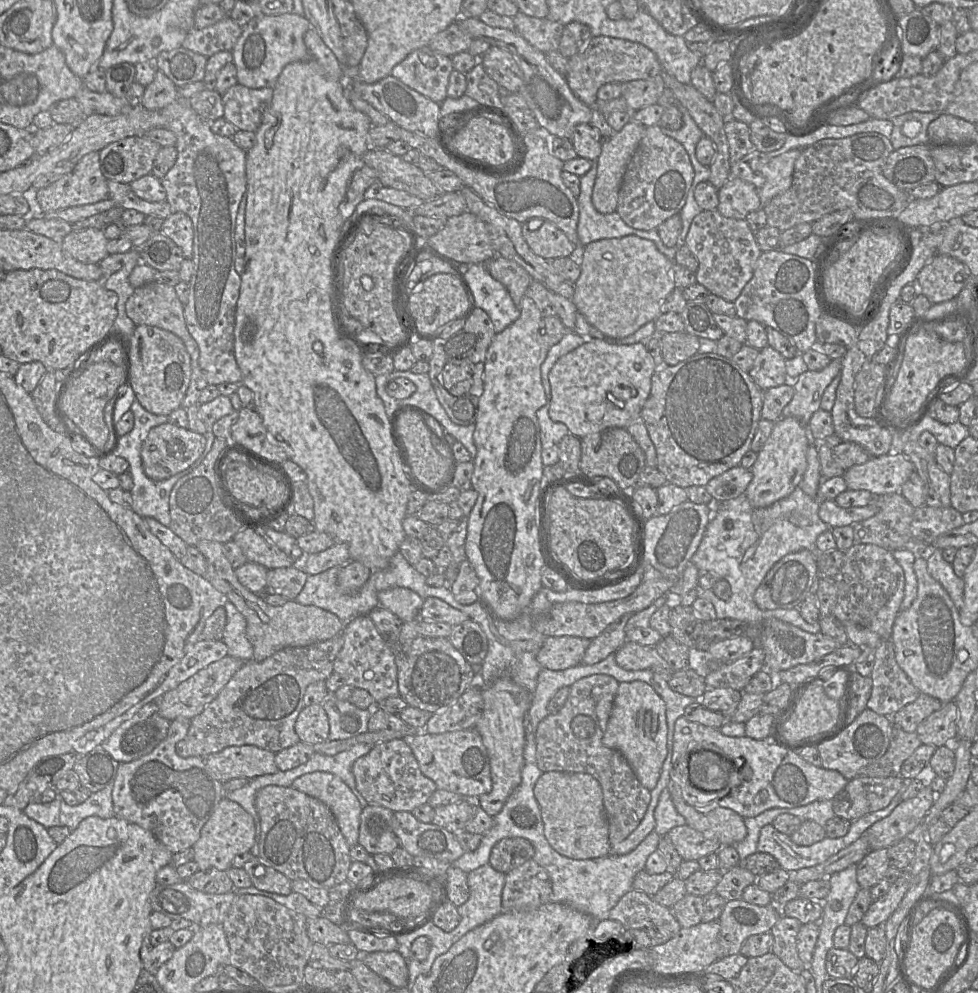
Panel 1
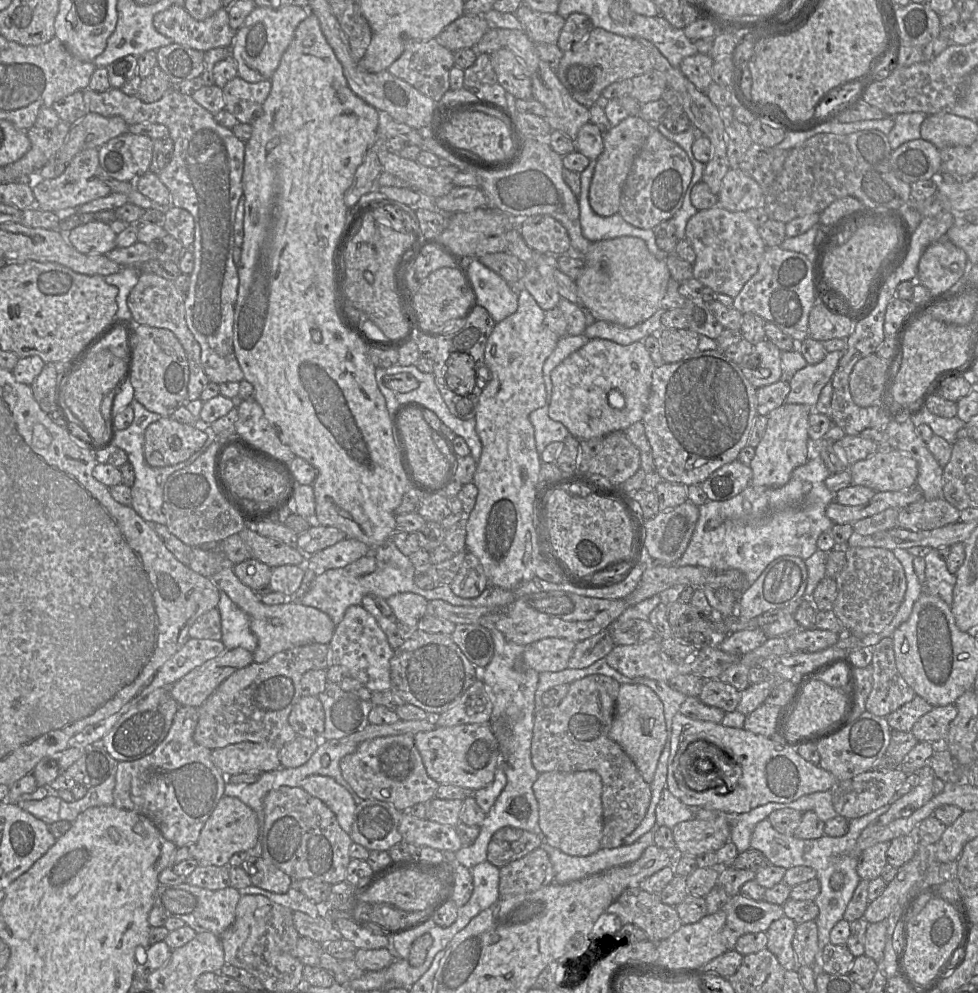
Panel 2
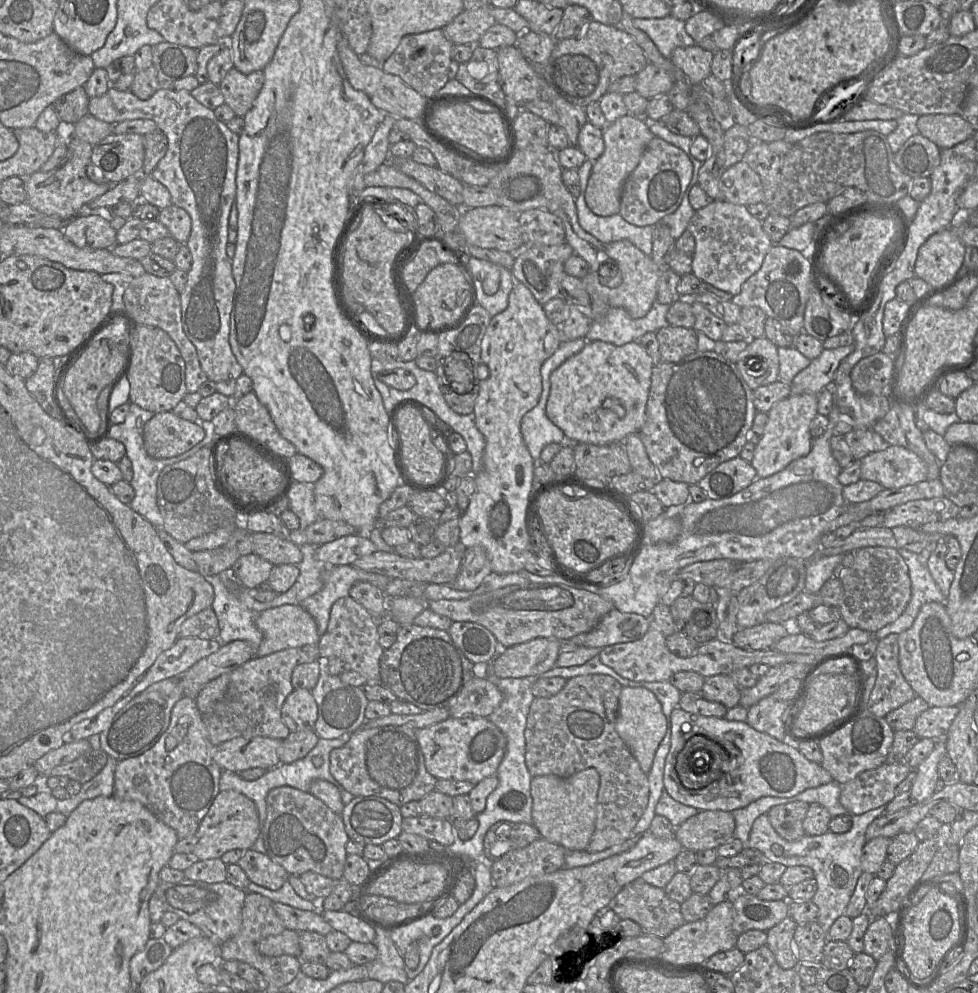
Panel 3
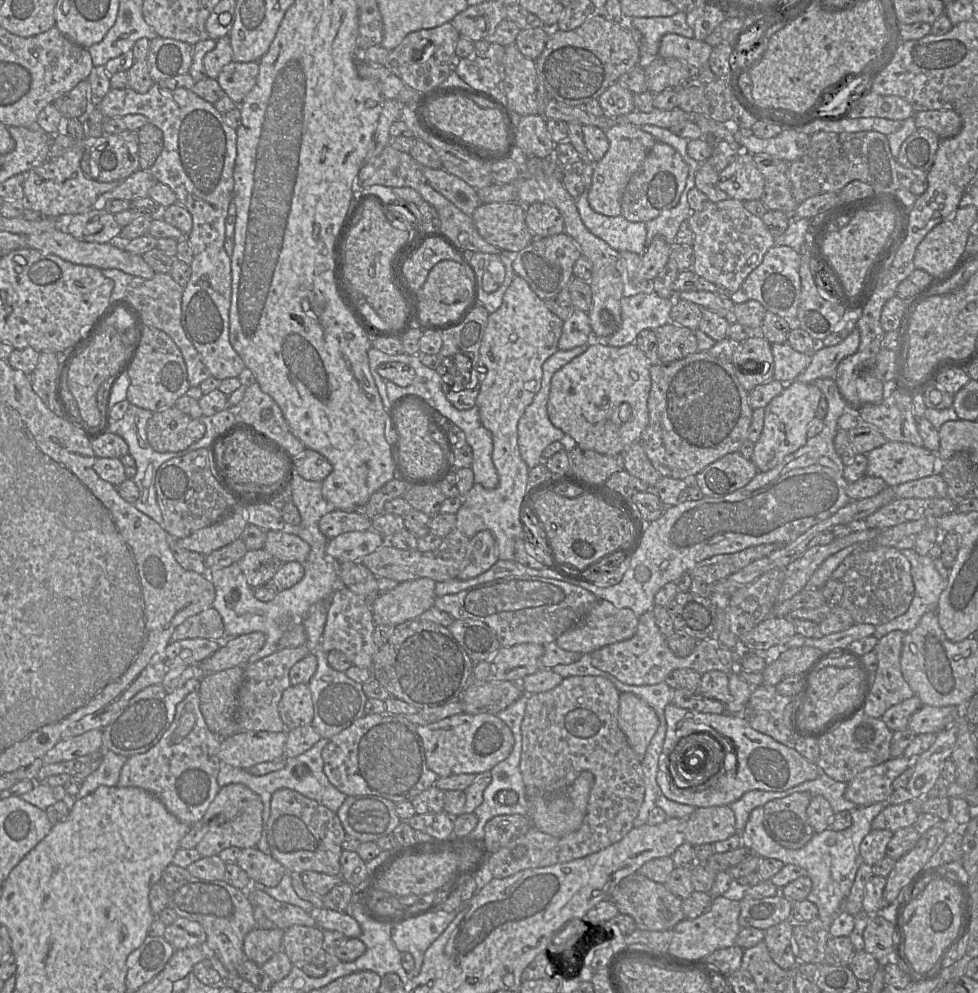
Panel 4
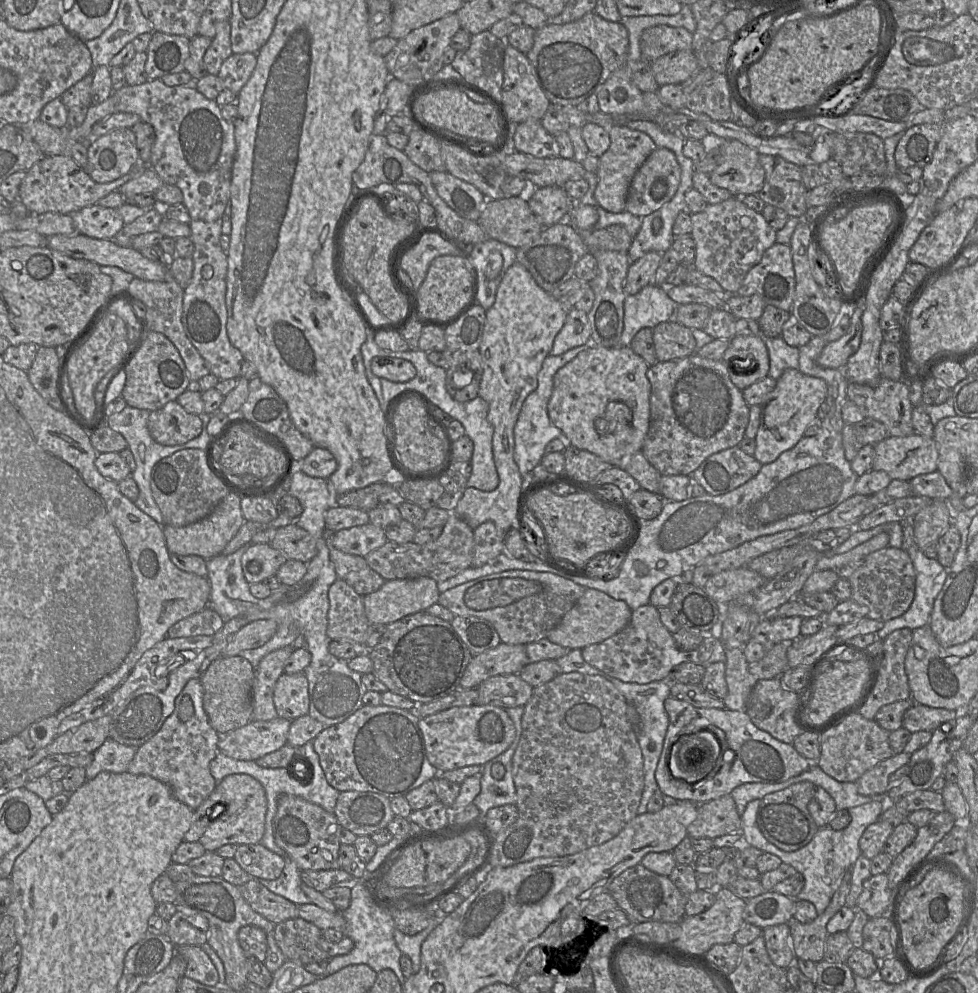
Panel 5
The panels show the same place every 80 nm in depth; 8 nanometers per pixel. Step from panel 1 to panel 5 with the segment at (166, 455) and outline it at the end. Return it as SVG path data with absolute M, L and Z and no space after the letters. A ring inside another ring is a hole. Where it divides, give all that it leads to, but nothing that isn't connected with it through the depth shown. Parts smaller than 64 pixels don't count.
M173 400L158 410L150 411L148 430L159 444L180 445L200 435L202 421L198 415L187 412Z

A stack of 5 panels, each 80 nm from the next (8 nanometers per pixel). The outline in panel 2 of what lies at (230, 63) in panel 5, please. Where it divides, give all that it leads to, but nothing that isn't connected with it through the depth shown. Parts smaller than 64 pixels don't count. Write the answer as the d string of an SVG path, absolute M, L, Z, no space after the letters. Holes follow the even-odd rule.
M239 76L222 88L225 109L239 123L252 125L262 114L262 107L271 90L271 81L250 83Z

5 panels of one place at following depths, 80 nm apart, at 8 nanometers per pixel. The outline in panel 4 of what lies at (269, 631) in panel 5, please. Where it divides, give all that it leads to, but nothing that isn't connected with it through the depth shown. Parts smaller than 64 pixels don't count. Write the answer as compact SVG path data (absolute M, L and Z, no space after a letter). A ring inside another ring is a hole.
M255 631L234 638L222 638L215 641L219 643L220 648L199 664L204 675L213 674L239 665L246 665L249 658L264 646L266 635L263 632Z

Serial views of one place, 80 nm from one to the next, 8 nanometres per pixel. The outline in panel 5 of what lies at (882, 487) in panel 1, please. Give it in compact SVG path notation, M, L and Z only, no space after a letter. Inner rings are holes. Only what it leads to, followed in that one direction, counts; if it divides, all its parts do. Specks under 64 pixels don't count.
M913 433L908 436L888 436L874 445L873 468L886 472L893 480L910 481L912 478L937 470L938 448L934 438Z

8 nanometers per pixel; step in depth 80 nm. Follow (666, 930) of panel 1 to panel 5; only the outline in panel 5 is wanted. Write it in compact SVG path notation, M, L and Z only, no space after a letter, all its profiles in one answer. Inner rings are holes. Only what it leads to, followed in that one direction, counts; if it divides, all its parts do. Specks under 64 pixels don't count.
M641 863L619 874L608 885L608 892L628 916L630 924L660 921L679 923L685 915L687 896L684 895L668 876L656 874Z

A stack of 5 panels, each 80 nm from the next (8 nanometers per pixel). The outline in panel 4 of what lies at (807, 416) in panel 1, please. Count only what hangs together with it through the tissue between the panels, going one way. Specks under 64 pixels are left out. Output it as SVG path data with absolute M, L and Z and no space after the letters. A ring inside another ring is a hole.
M854 327L849 336L835 346L827 347L822 346L822 342L818 343L810 365L797 376L797 381L814 383L817 379L835 379L840 362L858 350L860 333L858 328Z

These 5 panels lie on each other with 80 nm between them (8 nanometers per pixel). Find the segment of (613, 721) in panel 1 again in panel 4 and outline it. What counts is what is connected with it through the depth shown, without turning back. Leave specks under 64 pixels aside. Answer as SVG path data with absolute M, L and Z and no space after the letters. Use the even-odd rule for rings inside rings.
M622 692L619 698L618 726L641 761L659 726L655 711L633 693Z

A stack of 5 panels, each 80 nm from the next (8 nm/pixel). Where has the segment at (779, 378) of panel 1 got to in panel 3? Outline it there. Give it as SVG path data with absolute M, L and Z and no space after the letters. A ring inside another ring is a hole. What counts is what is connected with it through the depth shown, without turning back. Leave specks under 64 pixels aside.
M766 336L750 339L736 365L752 390L776 382L779 375L778 347Z

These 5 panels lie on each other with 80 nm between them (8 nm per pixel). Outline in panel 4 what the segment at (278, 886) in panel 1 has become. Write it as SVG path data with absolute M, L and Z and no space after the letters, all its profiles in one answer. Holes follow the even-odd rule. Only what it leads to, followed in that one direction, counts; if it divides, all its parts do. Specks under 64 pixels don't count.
M257 847L242 849L236 864L246 872L252 882L268 887L277 886L287 872L280 862Z

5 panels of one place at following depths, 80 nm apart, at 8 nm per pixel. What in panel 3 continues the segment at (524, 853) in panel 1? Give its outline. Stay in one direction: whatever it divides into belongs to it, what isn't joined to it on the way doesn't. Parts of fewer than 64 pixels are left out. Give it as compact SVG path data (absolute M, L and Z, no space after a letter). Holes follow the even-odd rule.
M499 821L485 835L483 859L495 862L506 853L523 848L539 837L540 834L532 823Z

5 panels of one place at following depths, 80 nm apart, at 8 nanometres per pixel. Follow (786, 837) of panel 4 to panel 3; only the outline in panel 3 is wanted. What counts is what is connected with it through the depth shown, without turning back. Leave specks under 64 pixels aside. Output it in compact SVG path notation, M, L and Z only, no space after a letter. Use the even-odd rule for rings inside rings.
M794 801L771 807L767 812L774 830L785 840L795 841L805 835L803 821L809 804Z

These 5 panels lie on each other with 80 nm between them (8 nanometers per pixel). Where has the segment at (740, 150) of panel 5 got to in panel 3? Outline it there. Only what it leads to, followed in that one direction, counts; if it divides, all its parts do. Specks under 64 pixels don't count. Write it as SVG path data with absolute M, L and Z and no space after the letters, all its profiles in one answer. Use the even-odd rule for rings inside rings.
M741 160L726 169L720 177L722 198L737 205L751 205L764 201L759 174Z

